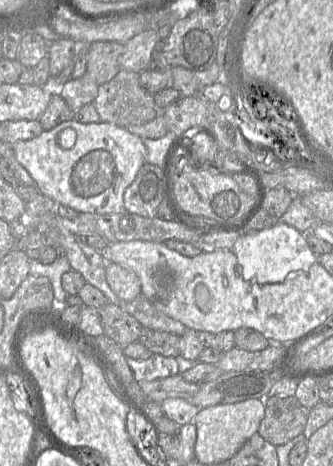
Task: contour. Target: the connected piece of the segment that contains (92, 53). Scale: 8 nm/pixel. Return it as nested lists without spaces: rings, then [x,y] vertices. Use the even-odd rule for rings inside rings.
[[[99,41],[89,45],[87,73],[93,76],[99,85],[109,82],[120,71],[123,46],[124,44],[111,41]]]

